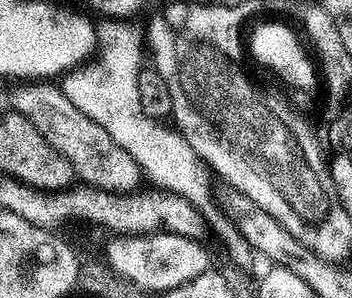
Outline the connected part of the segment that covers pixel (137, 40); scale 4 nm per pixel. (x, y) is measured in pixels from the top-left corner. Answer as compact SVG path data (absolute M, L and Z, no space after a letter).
M112 16L95 23L96 62L92 60L81 64L63 75L62 89L66 100L70 100L74 108L86 112L94 124L102 124L102 128L110 132L110 140L134 156L141 175L147 181L149 178L153 187L180 194L194 204L203 221L212 225L217 240L228 249L228 258L240 269L241 275L263 274L269 269L268 259L261 256L250 240L246 240L246 236L242 236L242 232L238 232L238 228L234 228L232 221L222 213L214 197L214 184L208 180L209 169L201 162L194 148L190 148L179 130L142 112L142 103L138 101L138 72L143 63L140 61L146 58L146 42L141 31L139 34L129 22Z

